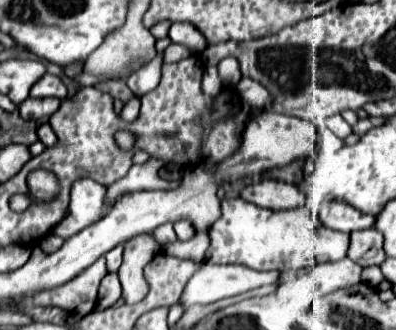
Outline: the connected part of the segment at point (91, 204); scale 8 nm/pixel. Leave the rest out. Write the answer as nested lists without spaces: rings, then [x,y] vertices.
[[[79,179],[71,185],[71,201],[69,201],[69,215],[53,229],[59,237],[71,237],[85,225],[95,223],[101,219],[109,209],[105,207],[105,187],[91,179]]]

